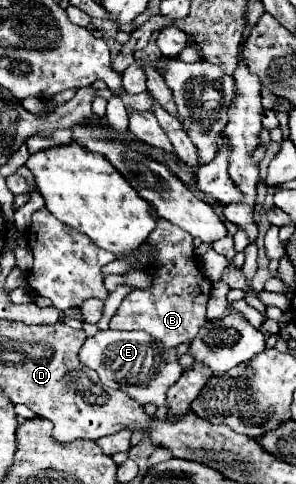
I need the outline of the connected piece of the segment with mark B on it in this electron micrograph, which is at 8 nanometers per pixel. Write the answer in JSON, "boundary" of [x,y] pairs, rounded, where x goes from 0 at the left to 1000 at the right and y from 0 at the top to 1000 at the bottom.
{"boundary":[[[527,446],[527,471],[507,483],[500,500],[480,504],[480,517],[527,512],[520,541],[500,550],[520,558],[507,570],[520,591],[493,599],[453,595],[399,632],[392,649],[372,661],[378,682],[486,682],[554,719],[595,719],[615,707],[642,707],[669,682],[696,669],[696,628],[709,616],[716,587],[676,562],[649,488],[615,471],[595,471],[554,450]]]}

